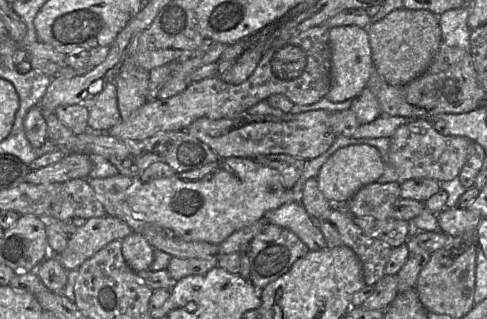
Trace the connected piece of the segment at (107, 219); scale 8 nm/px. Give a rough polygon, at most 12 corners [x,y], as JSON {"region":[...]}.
{"region":[[112,216],[93,217],[69,235],[55,257],[66,271],[78,269],[132,229]]}

